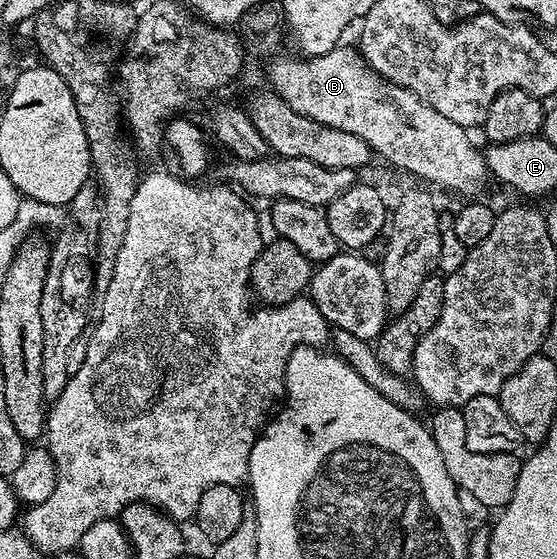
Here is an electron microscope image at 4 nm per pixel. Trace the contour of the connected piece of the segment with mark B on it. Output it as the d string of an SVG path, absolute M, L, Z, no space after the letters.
M339 45L323 55L311 55L302 59L278 59L270 67L270 83L275 95L279 95L296 113L304 113L304 117L312 117L326 126L340 129L347 133L354 133L361 140L366 141L375 156L383 155L394 167L415 175L418 179L427 179L446 191L455 191L462 197L478 197L482 186L488 178L486 156L481 150L474 148L469 139L467 128L456 125L456 121L448 121L441 113L436 113L416 93L404 89L400 85L390 83L387 79L377 75L366 64L361 50L354 51L347 45Z

